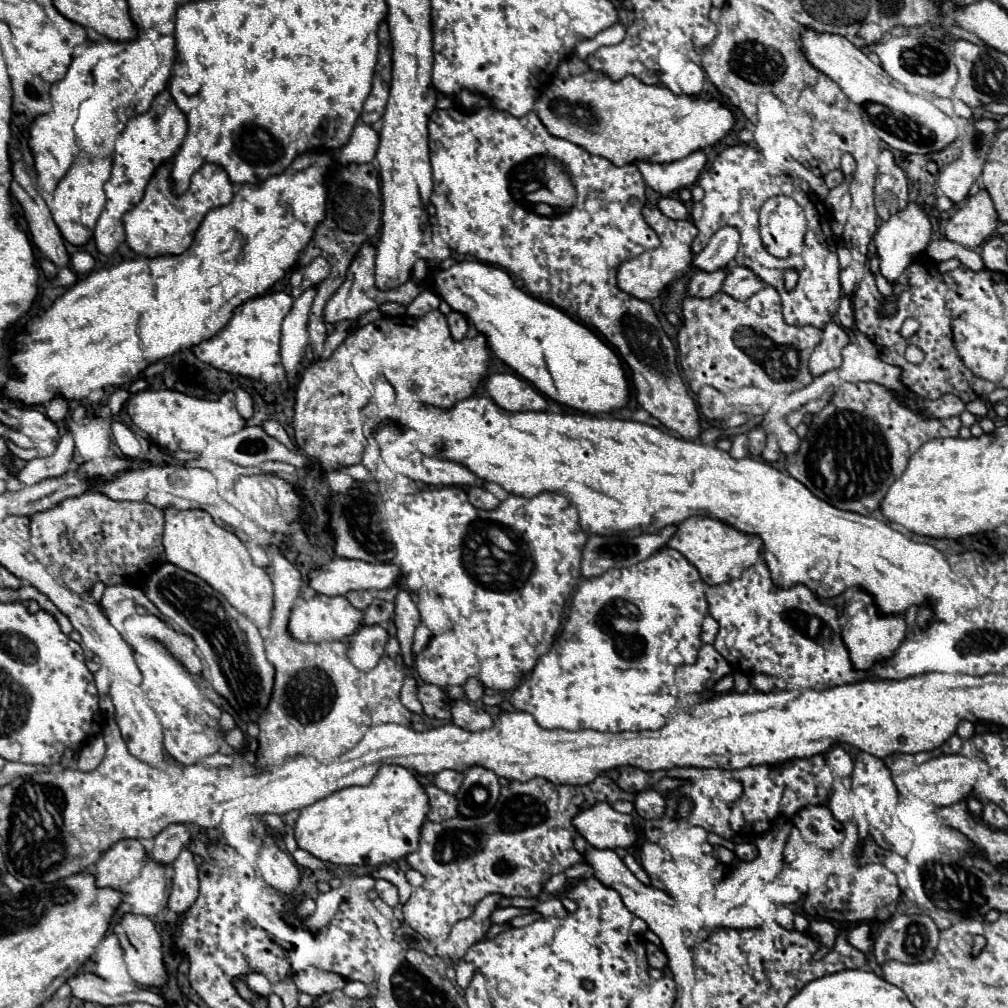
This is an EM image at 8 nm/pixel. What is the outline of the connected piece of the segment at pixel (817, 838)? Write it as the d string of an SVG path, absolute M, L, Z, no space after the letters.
M808 805L800 809L794 815L794 825L808 845L818 845L826 851L836 851L844 841L844 825L826 805Z

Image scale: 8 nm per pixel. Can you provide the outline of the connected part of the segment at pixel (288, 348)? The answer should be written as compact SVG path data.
M314 287L306 289L292 305L292 311L286 315L284 323L282 323L282 341L280 341L280 355L282 355L282 363L284 369L288 373L290 383L294 383L294 377L300 369L300 361L302 361L302 353L308 345L308 313L310 313L310 305L314 299L316 291Z

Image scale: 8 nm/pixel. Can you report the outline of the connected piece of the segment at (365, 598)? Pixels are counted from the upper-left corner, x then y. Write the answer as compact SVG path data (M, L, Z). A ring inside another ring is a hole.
M350 591L348 595L346 595L346 599L356 607L356 609L366 609L370 603L372 603L372 595L370 595L370 591Z

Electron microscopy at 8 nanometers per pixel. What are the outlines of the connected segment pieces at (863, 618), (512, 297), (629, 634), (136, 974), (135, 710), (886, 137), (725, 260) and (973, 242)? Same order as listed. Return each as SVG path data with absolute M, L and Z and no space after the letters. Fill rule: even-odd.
M854 591L850 603L844 609L844 619L846 625L842 627L842 639L848 647L850 653L850 661L856 669L872 669L874 663L880 663L884 659L890 659L896 649L900 647L900 643L906 637L906 621L904 621L904 613L892 613L892 615L884 615L878 613L874 597L868 591Z
M460 261L450 269L437 271L433 275L434 291L454 309L468 317L468 321L488 339L490 351L502 359L510 369L520 377L534 383L534 387L546 397L558 402L561 406L582 413L606 413L616 407L622 407L628 399L628 379L622 369L622 363L614 349L606 345L592 329L572 319L562 309L544 303L532 295L526 295L518 289L512 277L494 265L482 261Z
M660 549L656 555L652 555L652 559L646 559L644 563L638 563L636 567L628 567L628 569L620 569L620 571L606 571L600 577L592 577L592 579L584 579L580 581L574 597L572 597L572 609L570 615L560 631L560 635L556 637L554 645L550 647L550 651L546 655L542 655L534 667L534 671L530 673L530 679L524 681L522 685L518 685L514 689L514 693L510 695L510 703L514 709L526 711L530 713L536 723L544 729L568 729L568 731L576 731L576 729L596 729L596 731L640 731L640 729L660 729L666 723L666 715L670 711L678 709L678 687L674 683L674 671L680 665L692 664L698 657L698 649L702 647L700 641L700 625L702 619L708 615L708 603L706 603L706 595L704 595L704 583L698 575L698 569L692 565L690 561L674 551L674 549Z
M126 913L120 923L116 923L112 927L112 931L118 935L120 947L124 949L124 961L128 967L130 977L140 983L140 985L154 985L154 987L162 988L168 982L168 975L162 963L162 939L160 933L154 927L154 923L144 917L144 915L132 915Z
M114 681L110 687L110 695L112 701L116 705L116 723L122 731L122 737L128 745L128 751L138 757L140 761L164 769L164 747L162 747L162 723L158 719L158 715L154 713L152 707L148 707L146 699L140 695L140 691L136 691L134 687L130 687L126 681Z
M802 27L800 37L804 53L816 69L826 73L832 81L836 81L840 89L848 95L848 99L852 99L860 107L874 107L874 113L862 113L862 117L868 125L876 127L876 135L890 149L902 153L928 155L932 151L948 147L956 139L956 125L948 115L934 107L930 99L908 93L902 83L886 75L880 65L870 61L870 57L862 49L854 47L842 35L816 33L808 27Z
M722 227L712 235L710 243L698 255L694 255L694 267L702 271L716 271L732 265L738 251L738 241L740 233L736 227Z
M982 189L978 195L968 197L958 207L958 211L952 215L952 219L946 225L946 237L950 241L956 241L956 243L968 247L968 249L978 249L982 243L986 243L992 237L992 233L996 231L996 227L998 227L998 213L996 213L996 209L992 205L990 195Z

